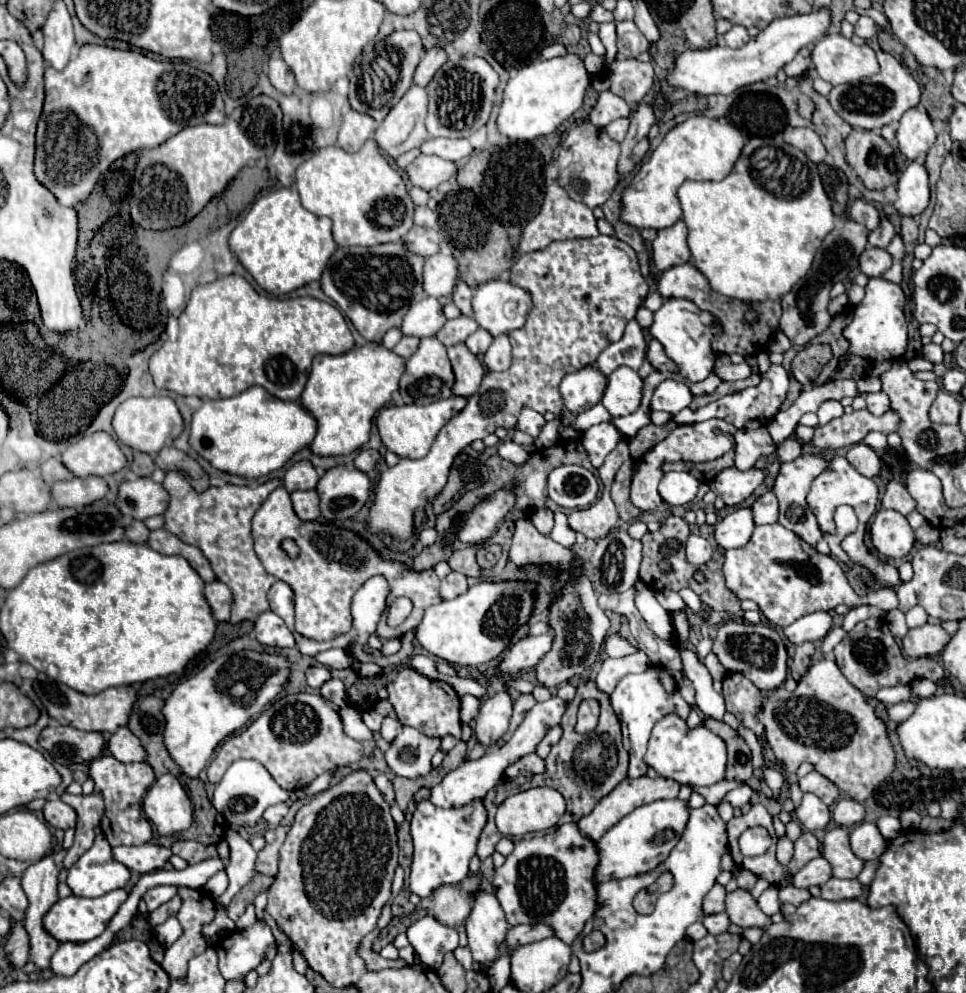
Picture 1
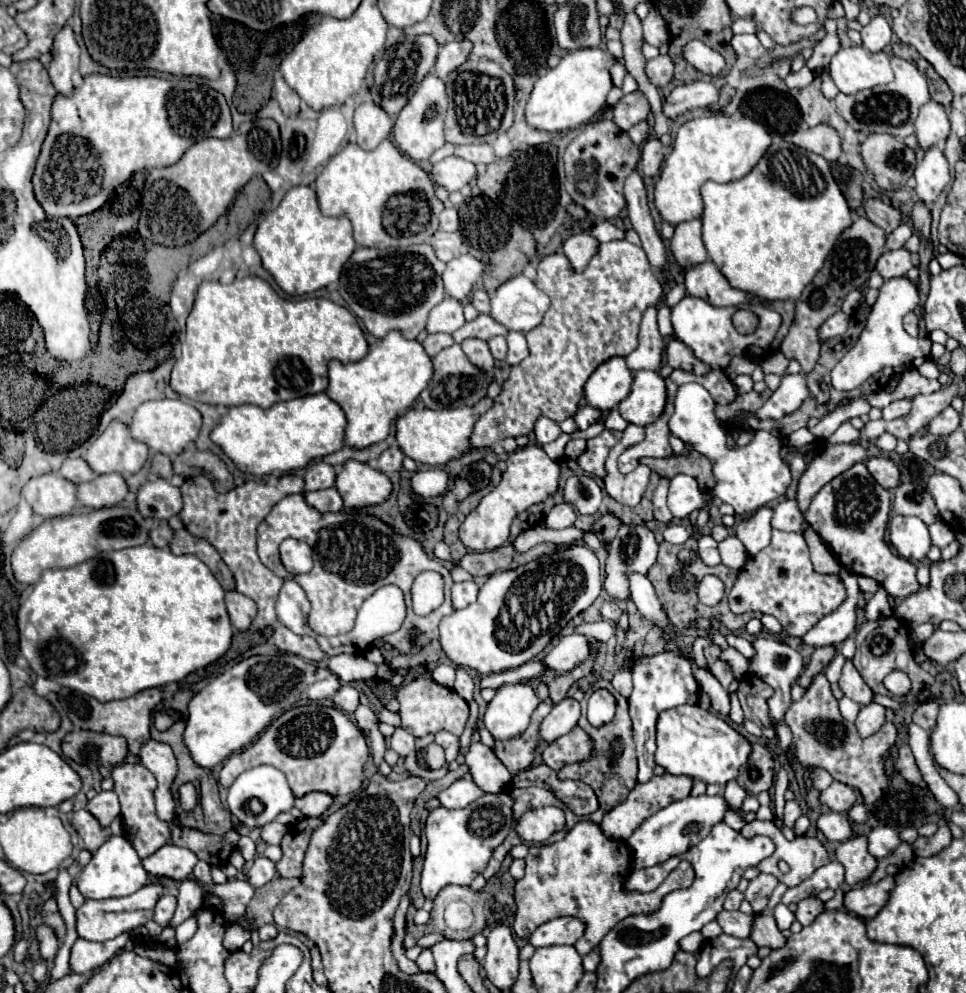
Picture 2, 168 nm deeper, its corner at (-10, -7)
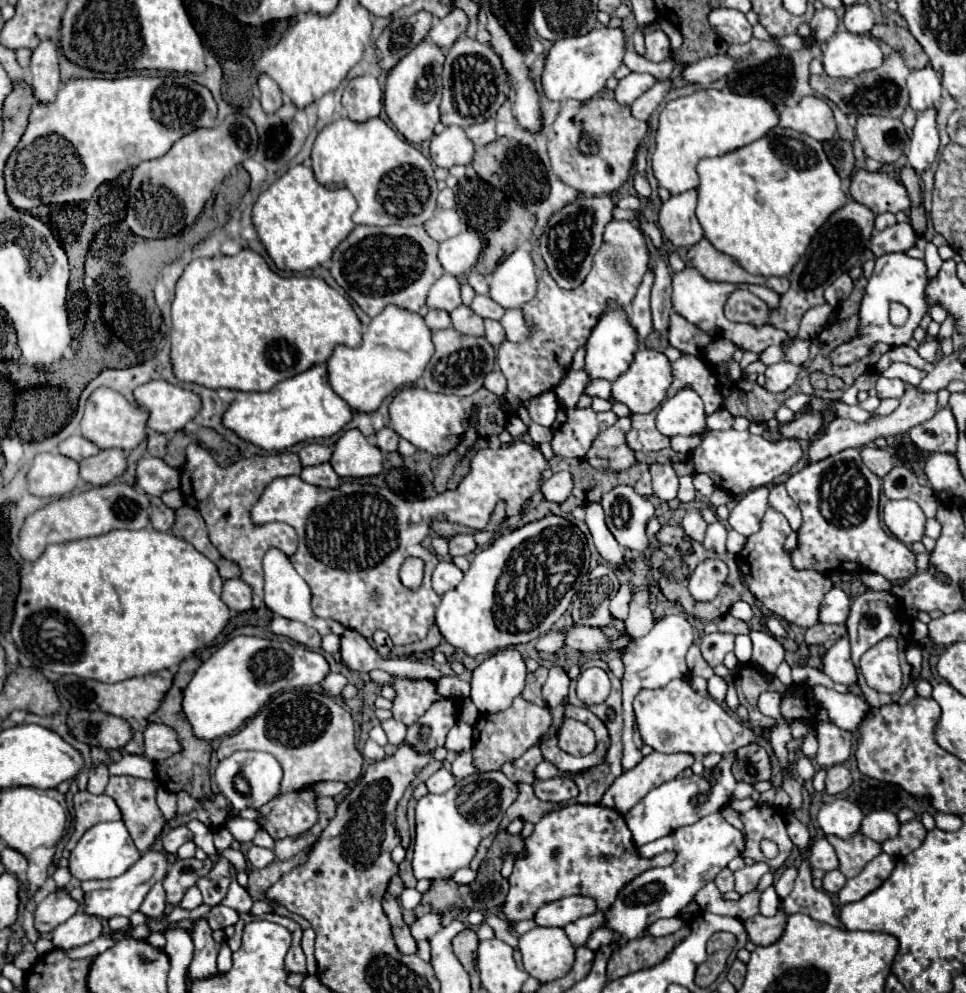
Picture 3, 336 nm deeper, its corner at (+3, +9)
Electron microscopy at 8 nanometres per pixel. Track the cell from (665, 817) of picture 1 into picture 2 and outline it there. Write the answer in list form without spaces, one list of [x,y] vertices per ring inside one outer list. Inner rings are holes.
[[[686,796],[684,800],[672,802],[666,808],[652,814],[642,826],[636,828],[636,832],[626,840],[630,850],[634,852],[634,870],[636,868],[648,868],[652,864],[662,864],[664,860],[684,854],[690,846],[698,844],[708,836],[710,828],[724,820],[724,814],[730,810],[724,796]]]

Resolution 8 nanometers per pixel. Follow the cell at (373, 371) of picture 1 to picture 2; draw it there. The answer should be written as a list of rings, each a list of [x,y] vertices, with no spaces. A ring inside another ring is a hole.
[[[398,330],[388,332],[360,362],[344,364],[332,360],[328,364],[328,396],[332,396],[346,412],[346,444],[352,448],[366,448],[382,442],[390,432],[390,424],[416,402],[432,376],[432,358],[422,344],[418,340],[406,340]]]

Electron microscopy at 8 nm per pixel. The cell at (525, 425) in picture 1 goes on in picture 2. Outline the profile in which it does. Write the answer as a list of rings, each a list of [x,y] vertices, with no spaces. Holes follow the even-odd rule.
[[[540,418],[534,426],[534,432],[536,432],[536,438],[538,438],[540,444],[548,444],[548,442],[556,440],[562,430],[560,430],[558,422],[554,422],[550,418]]]

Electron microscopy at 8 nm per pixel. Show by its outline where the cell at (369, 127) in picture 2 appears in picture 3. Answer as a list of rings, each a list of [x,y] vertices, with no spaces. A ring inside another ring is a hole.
[[[359,76],[349,80],[343,92],[343,108],[347,116],[359,124],[379,116],[381,112],[381,86],[373,76]]]

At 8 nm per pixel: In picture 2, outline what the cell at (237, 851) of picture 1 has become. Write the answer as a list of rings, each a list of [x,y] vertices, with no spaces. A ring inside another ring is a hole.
[[[264,856],[256,858],[250,866],[248,866],[248,882],[254,886],[254,888],[260,888],[264,886],[266,882],[270,882],[274,876],[276,876],[276,864]]]

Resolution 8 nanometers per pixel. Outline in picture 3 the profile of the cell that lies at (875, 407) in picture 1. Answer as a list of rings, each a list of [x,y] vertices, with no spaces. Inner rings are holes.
[[[879,378],[877,380],[877,396],[883,398],[901,398],[905,392],[905,384],[901,380],[889,380],[889,378]]]

